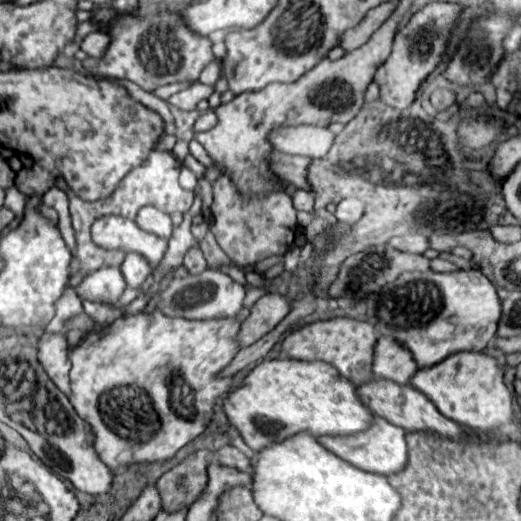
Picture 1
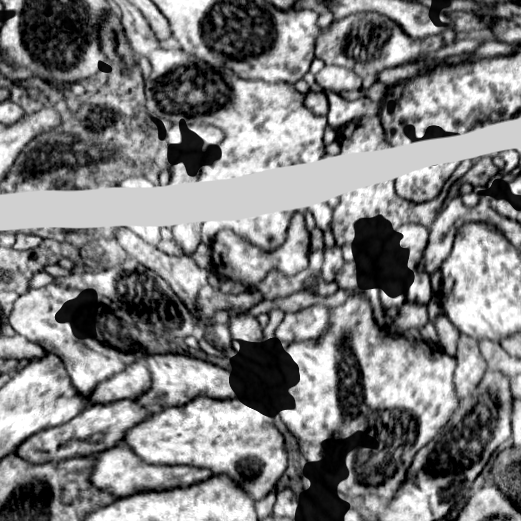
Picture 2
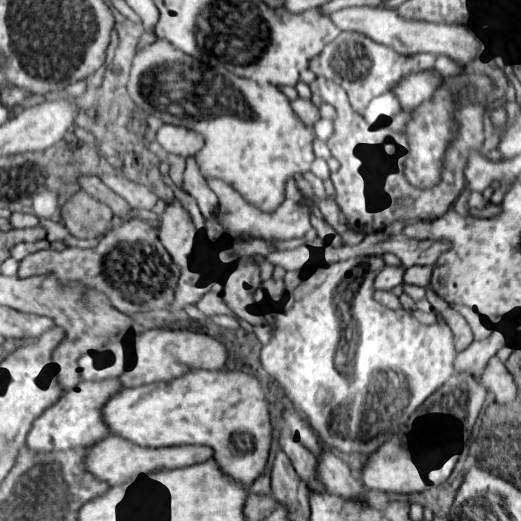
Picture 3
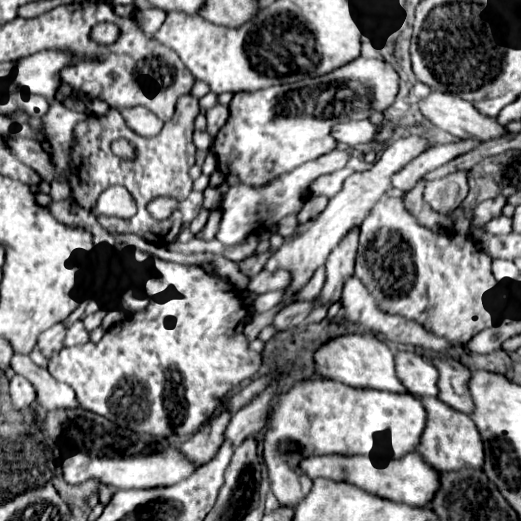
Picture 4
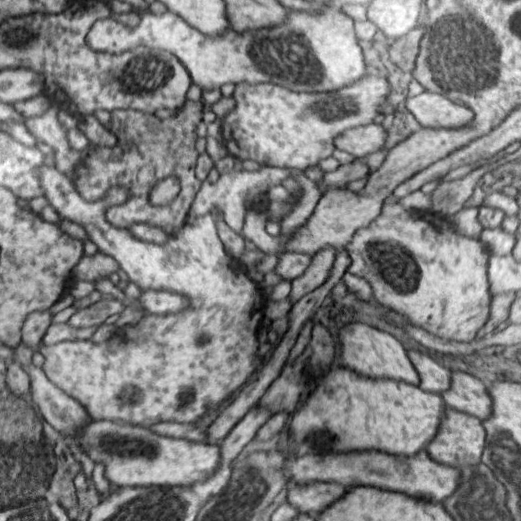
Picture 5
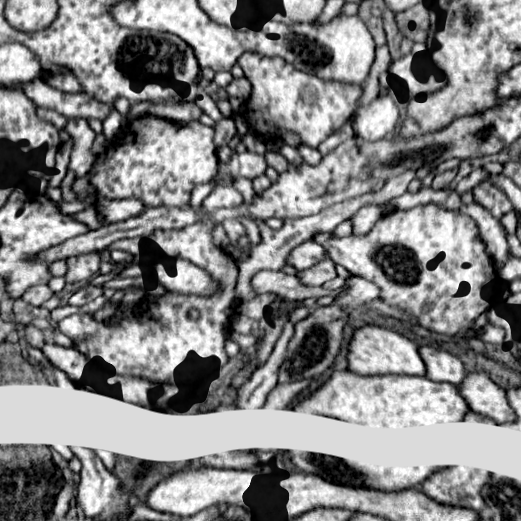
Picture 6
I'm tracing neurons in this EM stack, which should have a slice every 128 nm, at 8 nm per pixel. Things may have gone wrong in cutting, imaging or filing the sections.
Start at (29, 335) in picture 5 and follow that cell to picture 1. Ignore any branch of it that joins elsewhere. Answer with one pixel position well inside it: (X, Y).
(53, 350)

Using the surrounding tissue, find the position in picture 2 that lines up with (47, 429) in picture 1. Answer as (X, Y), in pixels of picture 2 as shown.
(470, 454)

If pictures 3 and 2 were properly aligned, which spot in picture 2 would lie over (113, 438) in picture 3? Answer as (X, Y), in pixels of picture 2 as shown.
(109, 455)

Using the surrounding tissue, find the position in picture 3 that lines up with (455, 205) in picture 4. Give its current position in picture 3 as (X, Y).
(64, 216)

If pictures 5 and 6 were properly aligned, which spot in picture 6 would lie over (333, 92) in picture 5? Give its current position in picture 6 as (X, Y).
(338, 64)

